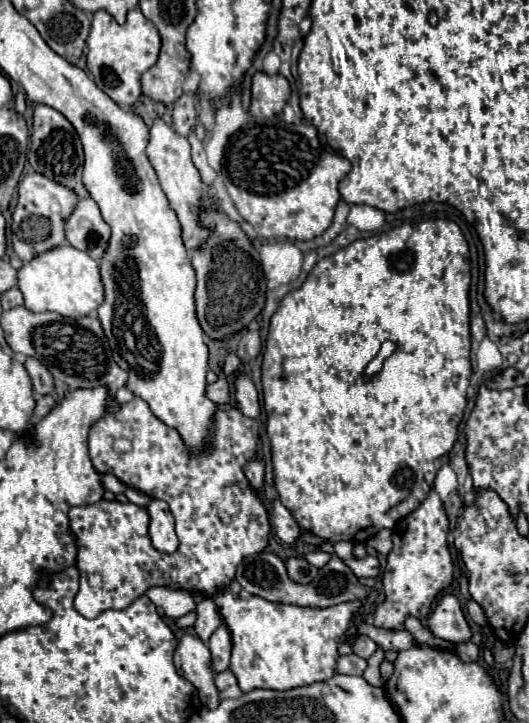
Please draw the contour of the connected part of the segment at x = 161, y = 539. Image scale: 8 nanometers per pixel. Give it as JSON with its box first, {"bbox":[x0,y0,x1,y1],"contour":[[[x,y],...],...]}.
{"bbox":[147,500,179,554],"contour":[[[151,500],[147,504],[147,512],[149,512],[149,518],[151,518],[149,520],[149,538],[151,538],[153,546],[159,552],[173,554],[179,546],[179,538],[175,534],[175,520],[171,516],[167,502]]]}

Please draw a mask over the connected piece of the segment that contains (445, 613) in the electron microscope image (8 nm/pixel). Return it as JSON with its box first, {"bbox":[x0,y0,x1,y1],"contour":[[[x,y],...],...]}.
{"bbox":[429,596,471,644],"contour":[[[443,596],[435,612],[429,616],[429,630],[453,644],[471,640],[471,628],[455,596]]]}

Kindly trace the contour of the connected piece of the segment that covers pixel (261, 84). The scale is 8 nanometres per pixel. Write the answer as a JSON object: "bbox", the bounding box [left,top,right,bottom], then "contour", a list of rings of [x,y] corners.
{"bbox":[249,72,289,118],"contour":[[[257,72],[251,80],[251,106],[249,116],[253,118],[273,118],[277,116],[289,100],[289,82],[287,78],[265,72]]]}

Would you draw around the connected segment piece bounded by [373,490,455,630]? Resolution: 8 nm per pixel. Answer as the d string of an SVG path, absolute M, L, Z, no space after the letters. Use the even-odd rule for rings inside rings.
M435 490L429 492L425 502L393 528L393 548L387 556L383 572L385 600L375 608L375 626L385 630L405 630L407 616L425 618L431 612L435 598L453 582L453 558L447 544L449 518L441 498Z

